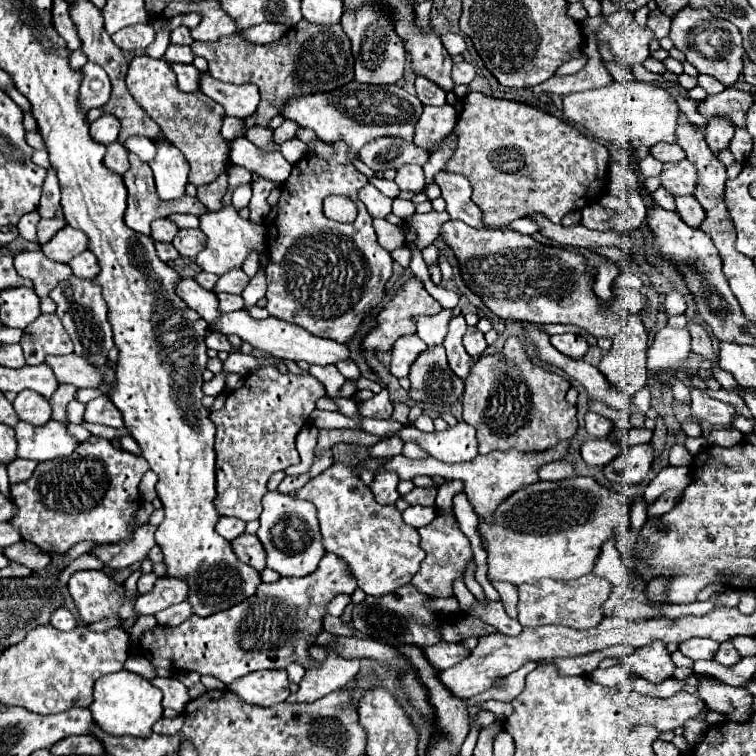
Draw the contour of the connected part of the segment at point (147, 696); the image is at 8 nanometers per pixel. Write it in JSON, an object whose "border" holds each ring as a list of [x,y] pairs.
{"border":[[[117,671],[97,679],[95,683],[95,701],[89,705],[95,723],[109,735],[131,735],[131,737],[149,737],[153,733],[153,723],[163,717],[161,691],[147,679],[131,671]]]}

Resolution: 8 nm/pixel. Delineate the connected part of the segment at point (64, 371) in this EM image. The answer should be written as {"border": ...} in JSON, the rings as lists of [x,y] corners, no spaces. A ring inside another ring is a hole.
{"border":[[[71,353],[65,357],[53,357],[49,355],[45,359],[45,363],[53,369],[55,377],[59,383],[69,383],[75,387],[97,387],[101,383],[101,375],[99,371],[85,361],[83,357]]]}

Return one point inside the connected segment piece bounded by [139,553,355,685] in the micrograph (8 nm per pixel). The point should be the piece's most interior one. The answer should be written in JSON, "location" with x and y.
{"location":[261,633]}

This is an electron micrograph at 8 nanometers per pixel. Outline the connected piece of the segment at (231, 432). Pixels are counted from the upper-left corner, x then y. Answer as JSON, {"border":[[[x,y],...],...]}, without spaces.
{"border":[[[265,367],[251,373],[241,389],[229,393],[223,409],[211,413],[211,421],[217,425],[215,509],[219,515],[239,517],[243,521],[259,517],[263,509],[261,499],[267,493],[267,479],[275,471],[299,463],[295,435],[307,423],[315,401],[323,395],[325,387],[311,375],[283,375],[277,367]]]}

